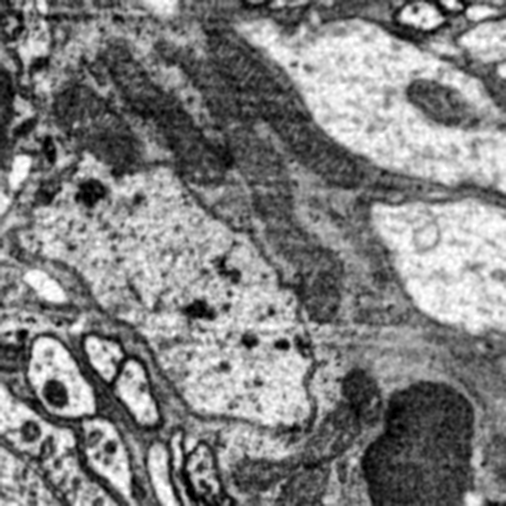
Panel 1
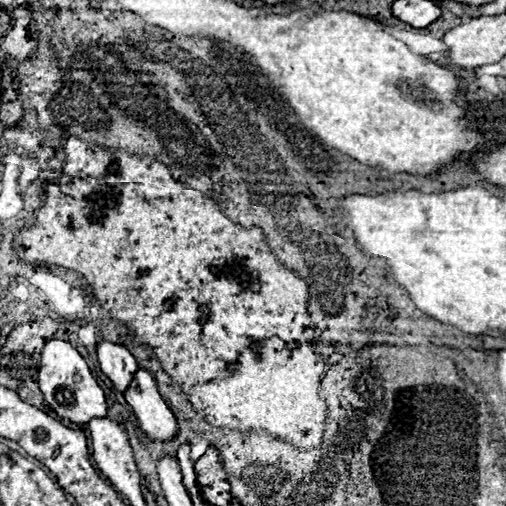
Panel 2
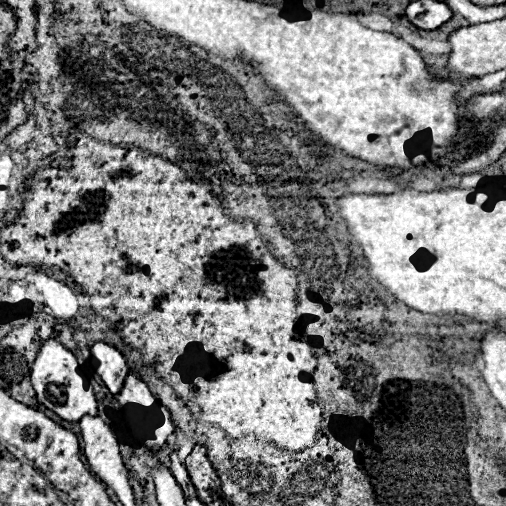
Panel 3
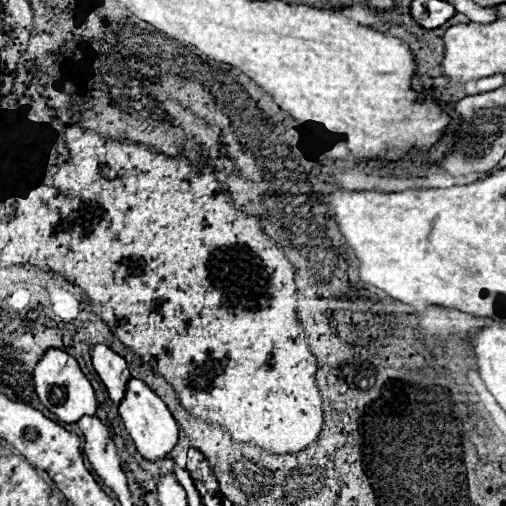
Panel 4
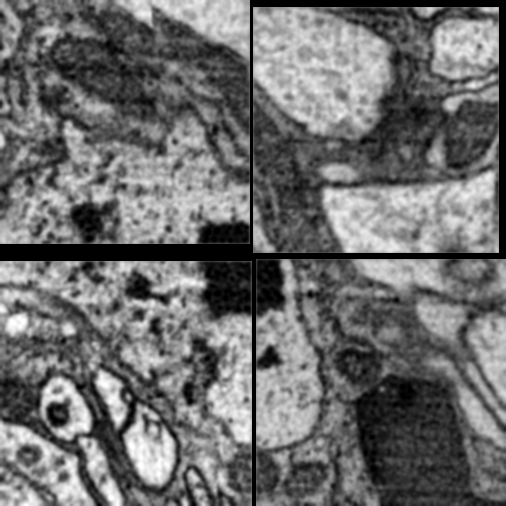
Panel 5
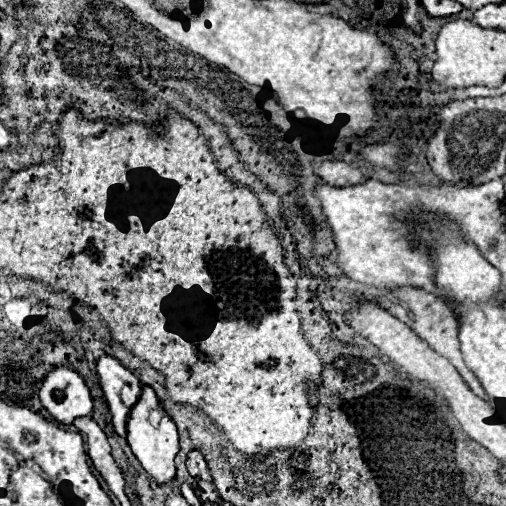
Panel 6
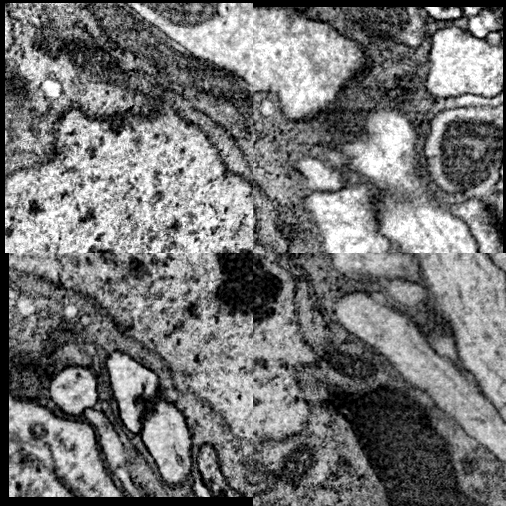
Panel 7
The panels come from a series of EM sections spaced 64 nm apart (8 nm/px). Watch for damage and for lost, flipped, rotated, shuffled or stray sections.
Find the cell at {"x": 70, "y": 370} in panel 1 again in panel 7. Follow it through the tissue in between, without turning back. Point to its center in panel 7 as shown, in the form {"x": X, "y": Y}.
{"x": 75, "y": 389}

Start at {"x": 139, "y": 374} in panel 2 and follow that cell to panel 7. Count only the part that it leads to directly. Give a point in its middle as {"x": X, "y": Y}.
{"x": 164, "y": 432}

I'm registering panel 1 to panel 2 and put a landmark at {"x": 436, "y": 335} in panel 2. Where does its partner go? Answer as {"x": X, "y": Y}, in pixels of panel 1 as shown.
{"x": 427, "y": 332}

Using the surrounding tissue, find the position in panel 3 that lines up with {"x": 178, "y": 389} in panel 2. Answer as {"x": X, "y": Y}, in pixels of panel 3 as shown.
{"x": 169, "y": 386}

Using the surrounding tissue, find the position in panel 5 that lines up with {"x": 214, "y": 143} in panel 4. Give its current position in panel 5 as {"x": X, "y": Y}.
{"x": 210, "y": 123}

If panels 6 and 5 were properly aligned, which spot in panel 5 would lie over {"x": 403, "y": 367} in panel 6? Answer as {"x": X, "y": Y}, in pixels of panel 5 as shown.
{"x": 405, "y": 362}

